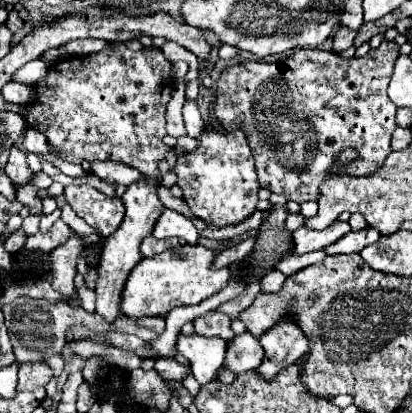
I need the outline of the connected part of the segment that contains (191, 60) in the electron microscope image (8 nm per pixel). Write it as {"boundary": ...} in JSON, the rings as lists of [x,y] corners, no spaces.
{"boundary":[[[168,41],[164,47],[162,47],[162,53],[168,61],[186,61],[190,65],[190,71],[188,71],[188,77],[185,78],[186,83],[190,83],[192,79],[196,79],[198,76],[198,57],[188,51],[186,47],[174,43],[174,41]]]}

